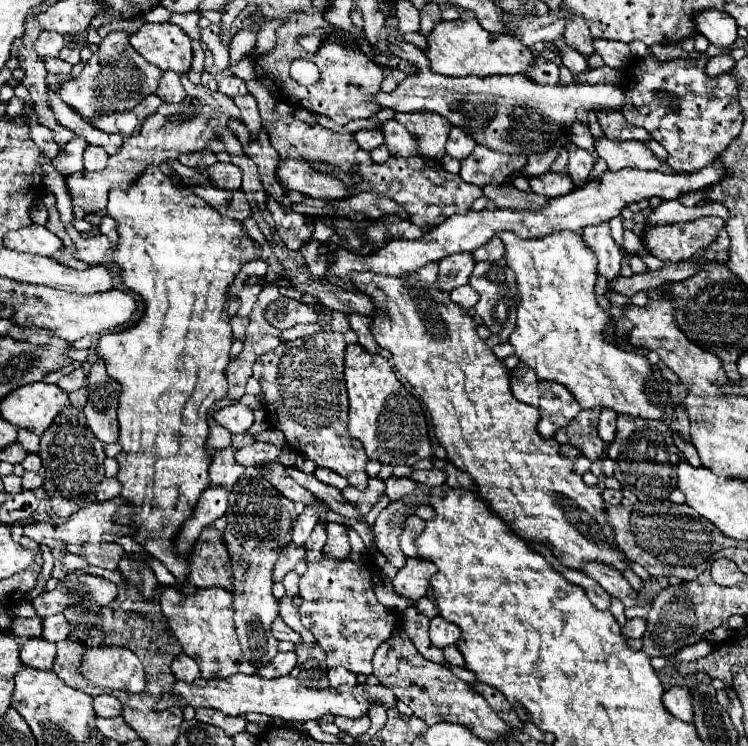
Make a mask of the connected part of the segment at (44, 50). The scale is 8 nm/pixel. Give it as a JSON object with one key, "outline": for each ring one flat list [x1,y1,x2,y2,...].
{"outline":[[40,32,40,36,34,42,34,50,38,54,40,60,44,60,46,56,58,56,58,52,64,48,66,40,62,34,58,32]]}

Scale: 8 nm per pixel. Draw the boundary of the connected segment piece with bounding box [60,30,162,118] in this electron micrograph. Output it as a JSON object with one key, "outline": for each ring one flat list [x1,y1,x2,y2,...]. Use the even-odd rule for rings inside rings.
{"outline":[[110,32,102,42,98,52,92,54,82,74,76,80,68,80,60,88,62,100,74,108,84,118,94,118,110,112,130,110,142,102,148,94,154,94,160,82,162,70,148,64,128,42,128,32]]}

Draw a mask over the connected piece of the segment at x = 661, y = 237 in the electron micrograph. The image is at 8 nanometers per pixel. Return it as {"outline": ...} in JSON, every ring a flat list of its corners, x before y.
{"outline":[[706,216,692,222,678,222,666,226,646,226,642,242,646,250,658,260,680,262,708,248,718,238,722,226,724,220,716,216]]}

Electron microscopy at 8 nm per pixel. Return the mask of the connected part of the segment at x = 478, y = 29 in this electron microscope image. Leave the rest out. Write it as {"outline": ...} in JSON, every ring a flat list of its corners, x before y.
{"outline":[[476,18,438,22,434,32,426,38,428,50,424,52,430,60,430,68,442,76,494,76,494,74,522,74,534,56,520,40,506,34,494,34,484,30]]}

